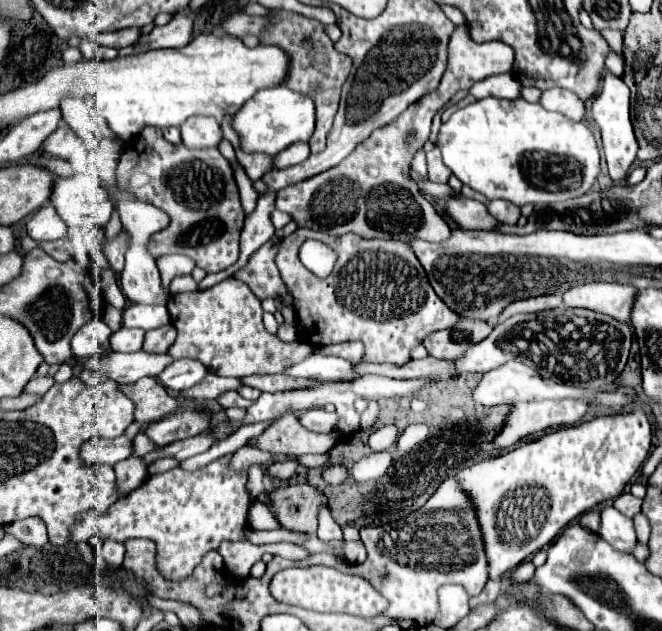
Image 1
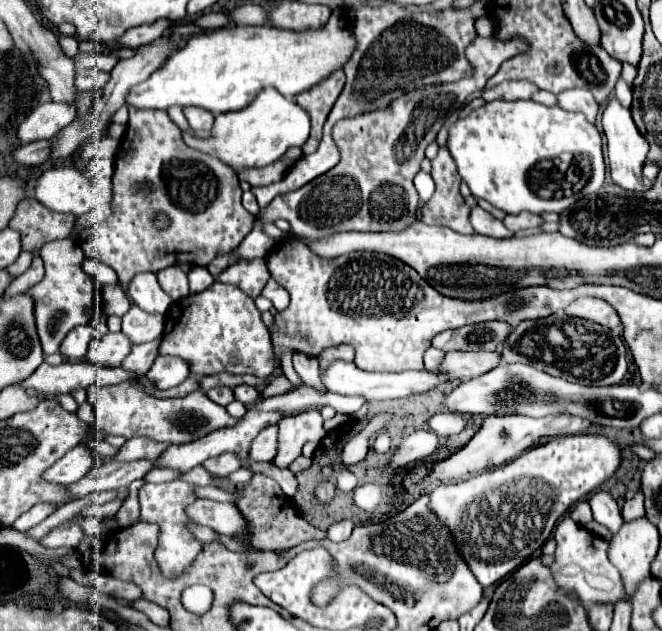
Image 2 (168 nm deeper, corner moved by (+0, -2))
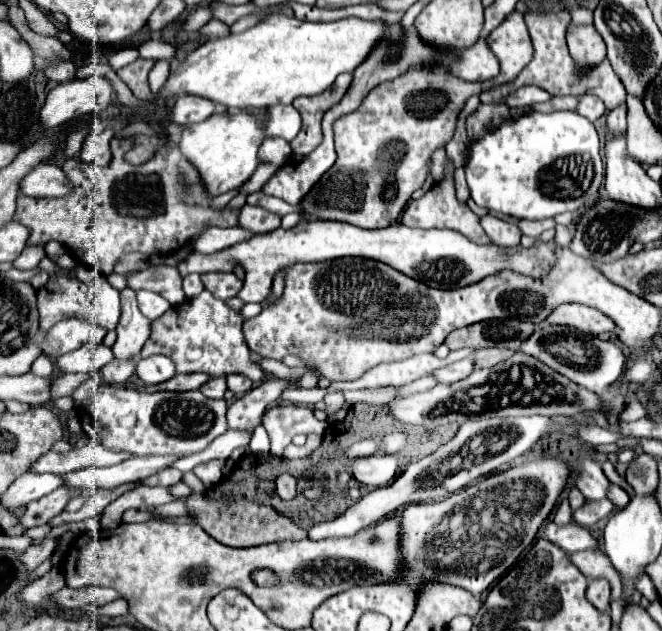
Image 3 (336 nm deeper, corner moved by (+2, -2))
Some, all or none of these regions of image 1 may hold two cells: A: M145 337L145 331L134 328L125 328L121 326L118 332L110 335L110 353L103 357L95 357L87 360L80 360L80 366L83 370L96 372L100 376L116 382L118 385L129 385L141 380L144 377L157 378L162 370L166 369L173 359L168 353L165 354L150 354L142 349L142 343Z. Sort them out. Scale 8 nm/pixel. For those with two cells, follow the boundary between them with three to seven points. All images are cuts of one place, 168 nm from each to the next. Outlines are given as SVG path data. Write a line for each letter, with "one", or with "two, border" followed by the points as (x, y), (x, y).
A: two, border (141, 349), (129, 352), (111, 351)

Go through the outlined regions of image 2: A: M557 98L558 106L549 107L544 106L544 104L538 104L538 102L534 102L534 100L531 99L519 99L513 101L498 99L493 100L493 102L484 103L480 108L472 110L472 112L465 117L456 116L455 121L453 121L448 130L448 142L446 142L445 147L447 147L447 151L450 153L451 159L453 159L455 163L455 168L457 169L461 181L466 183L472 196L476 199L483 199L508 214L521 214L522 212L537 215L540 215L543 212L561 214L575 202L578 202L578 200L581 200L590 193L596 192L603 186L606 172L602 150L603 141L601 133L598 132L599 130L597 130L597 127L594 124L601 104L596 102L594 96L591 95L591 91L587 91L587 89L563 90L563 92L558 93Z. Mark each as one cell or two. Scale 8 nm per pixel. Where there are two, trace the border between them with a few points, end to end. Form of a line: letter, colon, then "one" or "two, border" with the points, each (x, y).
A: two, border (557, 106), (569, 111), (580, 112), (593, 123)

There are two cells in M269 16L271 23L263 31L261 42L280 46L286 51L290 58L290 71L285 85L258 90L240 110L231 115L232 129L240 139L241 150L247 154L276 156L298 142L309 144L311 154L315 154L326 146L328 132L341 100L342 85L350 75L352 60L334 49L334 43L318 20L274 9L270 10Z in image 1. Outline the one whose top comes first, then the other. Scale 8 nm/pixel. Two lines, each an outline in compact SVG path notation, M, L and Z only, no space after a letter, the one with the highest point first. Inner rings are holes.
M274 9L270 10L269 16L271 23L266 31L263 31L261 42L280 46L286 51L291 66L285 85L296 93L309 95L314 101L315 130L307 144L310 146L311 154L315 154L326 146L328 132L333 126L341 100L342 85L350 75L352 60L334 49L334 43L327 36L324 25L318 20Z
M286 85L262 88L231 115L231 125L244 153L276 156L294 143L308 143L315 130L315 104L309 95L296 93Z

